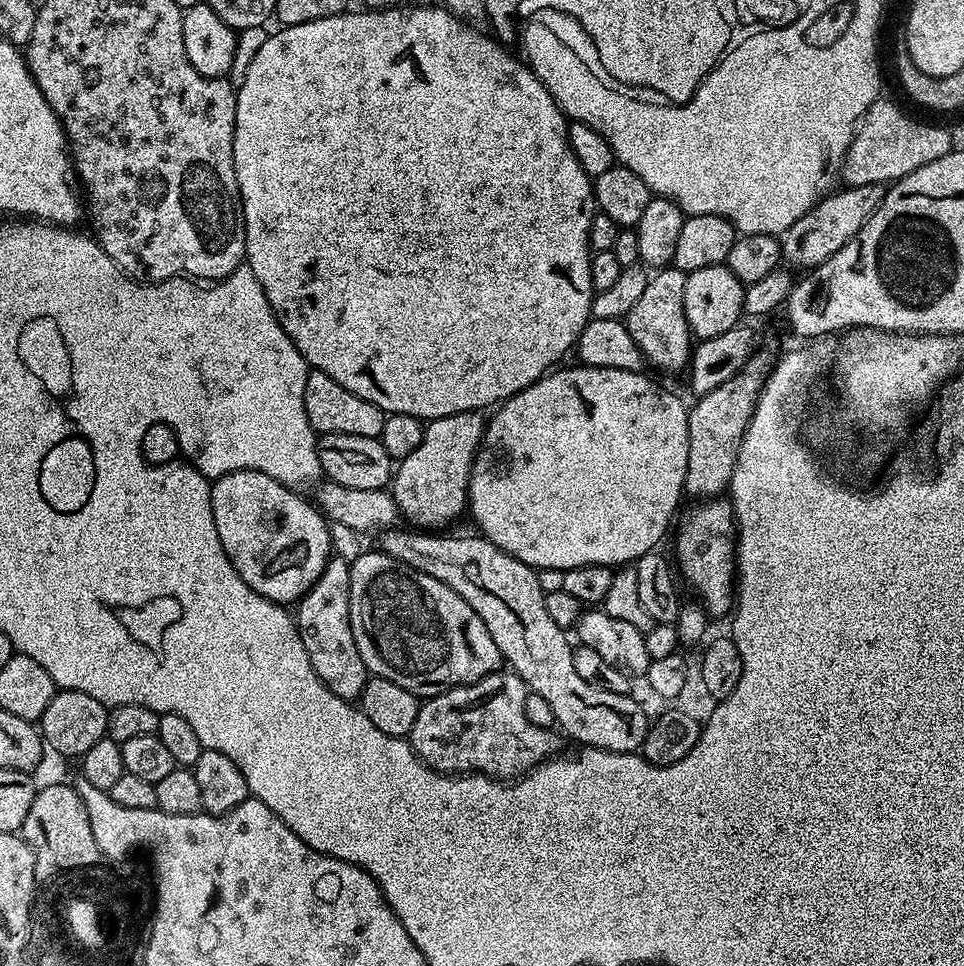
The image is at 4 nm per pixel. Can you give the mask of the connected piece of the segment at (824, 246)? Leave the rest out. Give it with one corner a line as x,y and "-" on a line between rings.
878,183
841,189
828,193
781,235
781,257
785,263
808,270
834,255
860,232
887,192
885,185

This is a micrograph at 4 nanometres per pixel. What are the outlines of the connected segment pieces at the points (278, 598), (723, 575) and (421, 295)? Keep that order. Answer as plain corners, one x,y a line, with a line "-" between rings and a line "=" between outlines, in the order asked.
252,469
213,479
211,489
214,527
234,570
260,596
283,606
295,605
318,582
333,555
334,536
320,508
307,504
299,491
=
704,498
693,504
696,505
685,514
684,521
680,524
674,564
683,583
685,580
696,591
695,599
709,617
727,617
733,611
734,589
738,584
736,514
732,511
731,503
724,498
=
401,6
401,7
398,7
398,8
387,8
387,9
386,9
386,10
382,10
382,11
381,11
381,12
370,12
370,11
367,11
367,10
359,10
359,11
360,11
360,12
352,12
352,11
353,11
353,10
345,10
345,11
342,11
342,12
339,12
339,13
338,13
338,14
334,14
334,15
333,15
333,16
331,16
331,17
330,17
330,18
318,18
318,22
302,22
302,23
301,23
301,24
290,24
290,25
287,25
287,26
280,26
280,27
277,27
277,29
278,29
278,30
277,30
277,32
276,32
276,33
274,33
274,34
273,34
273,36
268,36
268,37
266,37
266,38
265,38
265,40
264,40
264,41
262,41
262,42
261,42
261,44
260,44
260,45
258,45
258,46
257,46
257,48
256,48
256,53
254,53
254,54
253,54
253,56
252,56
252,61
250,61
250,62
249,62
249,64
248,64
248,69
246,69
246,70
245,70
245,72
244,72
244,77
242,77
242,78
241,78
241,80
240,80
240,84
239,84
239,83
238,83
238,87
237,87
237,88
236,88
236,133
235,133
235,134
234,134
234,142
233,142
233,143
232,143
232,149
233,149
233,150
234,150
234,166
235,166
235,167
236,167
236,177
237,177
237,178
238,178
238,186
239,186
239,187
240,187
240,201
241,201
241,202
242,202
242,206
243,206
243,207
244,207
244,250
245,250
245,253
246,253
246,266
247,266
247,267
248,267
248,268
249,268
249,269
250,269
250,270
254,270
254,278
258,278
258,282
259,282
259,283
260,283
260,285
261,285
261,286
262,286
262,290
263,290
263,291
264,291
264,293
265,293
265,294
266,294
266,298
267,298
267,299
268,299
268,301
269,301
269,302
270,302
270,306
271,306
271,307
272,307
272,309
273,309
273,310
274,310
274,314
275,314
275,315
276,315
276,317
277,317
277,318
278,318
278,322
279,322
279,323
280,323
280,325
281,325
281,326
282,326
282,330
283,330
283,331
284,331
284,332
285,332
285,334
287,334
287,335
288,335
288,337
289,337
289,338
290,338
290,342
294,342
294,346
295,346
295,347
296,347
296,348
297,348
297,350
299,350
299,352
300,352
300,353
301,353
301,354
302,354
302,358
303,358
303,359
304,359
304,360
305,360
305,361
306,361
306,363
307,363
307,364
308,364
308,366
309,366
309,369
312,369
312,370
315,370
315,371
317,371
317,372
325,372
325,373
326,373
326,374
330,374
330,378
334,378
334,382
338,382
338,383
339,383
339,384
341,384
341,385
342,385
342,387
344,387
344,388
345,388
345,389
346,389
346,390
350,390
350,391
351,391
351,392
353,392
353,393
354,393
354,394
358,394
358,398
366,398
366,402
374,402
374,406
378,406
378,407
379,407
379,408
381,408
381,409
382,409
382,410
383,410
383,411
384,411
384,412
385,412
385,414
395,414
395,415
397,415
397,416
415,416
415,417
416,417
416,419
417,419
417,420
419,420
419,421
421,421
421,422
427,422
427,421
429,421
429,420
437,420
437,419
438,419
438,418
442,418
442,417
443,417
443,416
449,416
449,415
450,415
450,414
458,414
458,413
459,413
459,412
474,412
474,411
477,411
477,410
488,410
488,409
491,409
491,408
492,408
492,407
493,407
493,406
496,406
496,405
499,405
499,404
500,404
500,403
501,403
501,402
503,402
503,401
505,401
505,400
509,400
509,399
510,399
510,397
511,397
511,396
516,396
516,395
518,395
518,393
519,393
519,392
520,392
520,391
521,391
521,390
523,390
523,388
529,388
529,386
531,386
531,384
533,384
533,382
534,382
534,381
536,381
536,380
540,380
540,379
541,379
541,378
542,378
542,377
543,377
543,376
546,376
546,375
548,375
548,373
549,373
549,372
551,372
551,371
553,371
553,369
555,369
555,368
556,368
556,367
557,367
557,365
559,365
559,364
560,364
560,363
561,363
561,361
563,361
563,360
560,360
560,359
562,359
562,358
563,358
563,356
564,356
564,355
566,355
566,354
567,354
567,352
568,352
568,355
569,355
569,353
571,353
571,352
572,352
572,351
573,351
573,349
575,349
575,347
576,347
576,340
577,340
577,339
578,339
578,338
579,338
579,336
580,336
580,335
581,335
581,334
582,334
582,330
583,330
583,329
584,329
584,328
585,328
585,326
586,326
586,325
588,325
588,322
589,322
589,319
590,319
590,317
591,317
591,316
592,316
592,298
593,298
593,295
594,295
594,293
593,293
593,290
592,290
592,283
591,283
591,282
590,282
590,262
591,262
591,261
592,261
592,257
591,257
591,255
590,255
590,249
589,249
589,247
588,247
588,235
589,235
589,234
590,234
590,222
591,222
591,221
592,221
592,220
593,220
593,218
594,218
594,217
595,217
595,216
596,216
596,213
597,213
597,211
598,211
598,209
597,209
597,207
596,207
596,194
595,194
595,191
594,191
594,180
593,180
593,177
590,177
590,176
588,176
588,175
587,175
587,174
586,174
586,170
582,170
582,166
578,166
578,158
574,158
574,150
570,150
570,142
569,142
569,141
568,141
568,126
569,126
569,121
568,121
568,120
567,120
567,119
566,119
566,117
565,117
565,114
564,114
564,111
563,111
563,110
562,110
562,109
560,109
560,107
558,107
558,105
556,105
556,103
555,103
555,102
554,102
554,98
553,98
553,97
552,97
552,95
551,95
551,94
550,94
550,90
546,90
546,86
542,86
542,82
541,82
541,81
540,81
540,80
539,80
539,78
538,78
538,77
536,77
536,76
535,76
535,74
533,74
533,73
532,73
532,70
531,70
531,68
529,68
529,67
528,67
528,65
527,65
527,63
524,63
524,62
521,62
521,61
520,61
520,64
519,64
519,62
518,62
518,61
516,61
516,60
515,60
515,58
514,58
514,57
512,57
512,56
511,56
511,54
510,54
510,53
508,53
508,52
511,52
511,51
509,51
509,49
508,49
508,48
507,48
507,47
505,47
505,45
503,45
503,44
501,44
501,43
500,43
500,41
499,41
499,40
497,40
497,39
496,39
496,37
495,37
495,35
492,35
492,34
489,34
489,33
488,33
488,32
487,32
487,31
485,31
485,32
486,32
486,33
484,33
484,32
480,32
480,31
484,31
484,30
481,30
481,29
480,29
480,28
479,28
479,27
476,27
476,26
473,26
473,25
471,25
471,24
469,24
469,23
468,23
468,21
466,21
466,20
459,20
459,18
458,18
458,17
457,17
457,16
456,16
456,15
455,15
455,14
453,14
453,13
452,13
452,12
450,12
450,11
448,11
448,9
447,9
447,8
445,8
445,7
443,7
443,6
437,6
437,8
407,8
407,6

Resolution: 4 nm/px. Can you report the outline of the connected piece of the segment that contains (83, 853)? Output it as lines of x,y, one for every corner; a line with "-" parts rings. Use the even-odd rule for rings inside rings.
48,784
39,789
30,802
30,814
22,829
26,843
34,850
36,863
41,869
53,870
64,868
64,865
77,865
80,869
91,867
91,860
98,865
102,857
98,842
94,842
94,830
90,830
90,818
86,806
77,794
75,787
69,784

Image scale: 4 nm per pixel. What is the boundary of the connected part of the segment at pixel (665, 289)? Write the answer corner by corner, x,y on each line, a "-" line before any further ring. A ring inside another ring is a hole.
675,266
661,268
649,279
642,298
634,302
626,317
630,338
638,342
645,361
664,372
683,373
692,358
694,337
686,322
685,294
685,273

